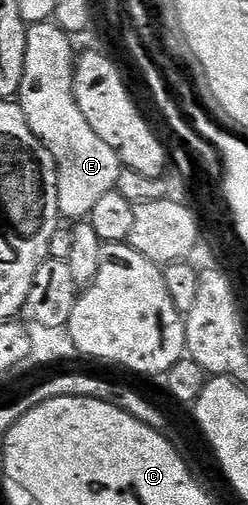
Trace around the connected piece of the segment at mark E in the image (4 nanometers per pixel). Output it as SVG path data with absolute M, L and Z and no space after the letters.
M50 21L30 23L25 32L27 49L23 61L23 81L19 92L19 102L31 125L31 133L51 153L57 166L57 188L59 189L59 209L67 220L88 220L91 209L106 193L115 190L121 181L121 159L87 125L87 117L79 110L73 88L75 66L74 40L68 33Z

